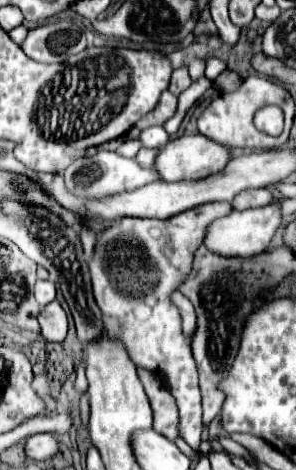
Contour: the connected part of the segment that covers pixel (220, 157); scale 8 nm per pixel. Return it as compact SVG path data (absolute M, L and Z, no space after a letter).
M181 135L177 139L171 139L157 155L155 167L161 173L163 181L181 181L181 179L203 179L209 175L219 173L219 169L225 169L227 161L233 157L233 147L219 145L217 141L211 141L203 135Z

